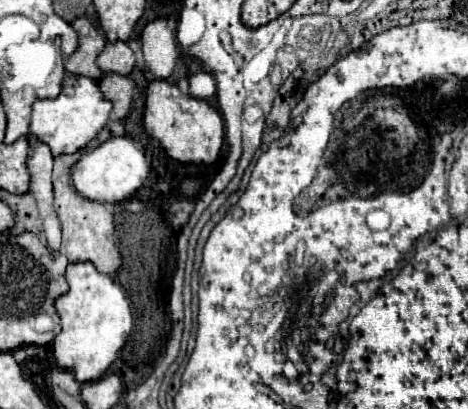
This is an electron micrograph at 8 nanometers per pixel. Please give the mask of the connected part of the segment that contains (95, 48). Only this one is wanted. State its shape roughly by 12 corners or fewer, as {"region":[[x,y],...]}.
{"region":[[79,17],[73,29],[79,35],[77,51],[67,59],[71,75],[93,81],[103,77],[97,57],[105,39],[87,17]]}

